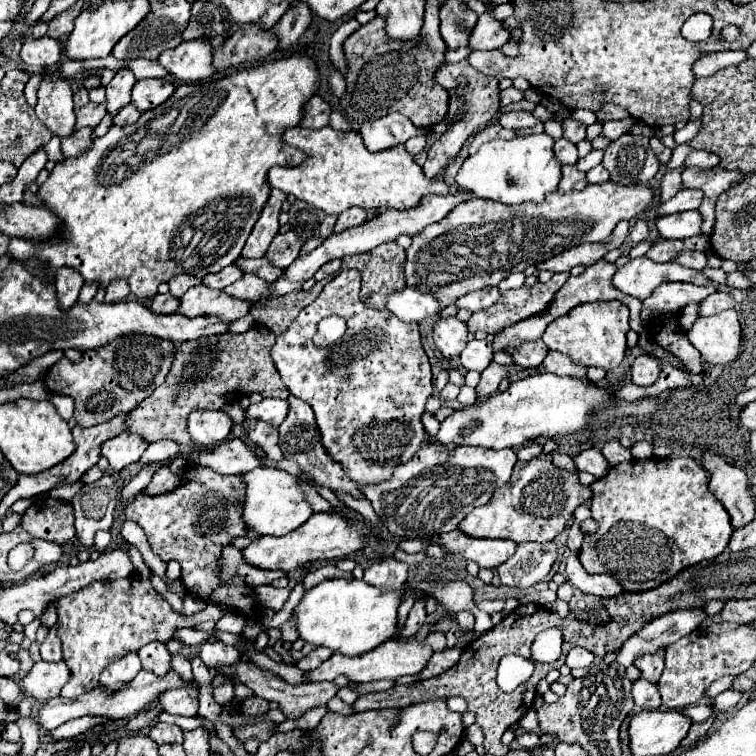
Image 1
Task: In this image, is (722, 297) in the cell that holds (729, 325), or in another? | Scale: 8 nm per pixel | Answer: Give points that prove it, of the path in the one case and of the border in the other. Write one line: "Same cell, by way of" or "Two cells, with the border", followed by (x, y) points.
Two cells, with the border (699, 315), (714, 316), (715, 314), (719, 314), (719, 312), (734, 309)

